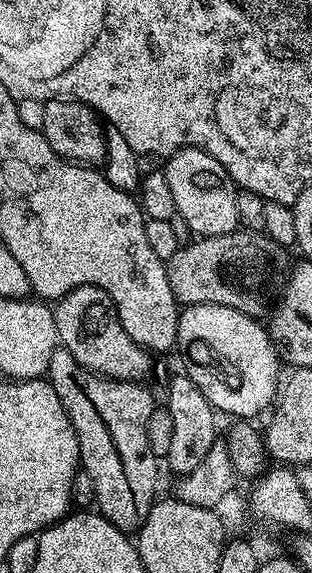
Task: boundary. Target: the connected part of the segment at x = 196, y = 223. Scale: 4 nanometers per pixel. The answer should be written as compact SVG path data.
M182 147L172 153L164 162L163 172L171 199L175 199L176 216L181 217L180 224L197 237L218 237L224 233L236 233L238 188L227 175L223 163L216 161L207 151Z

